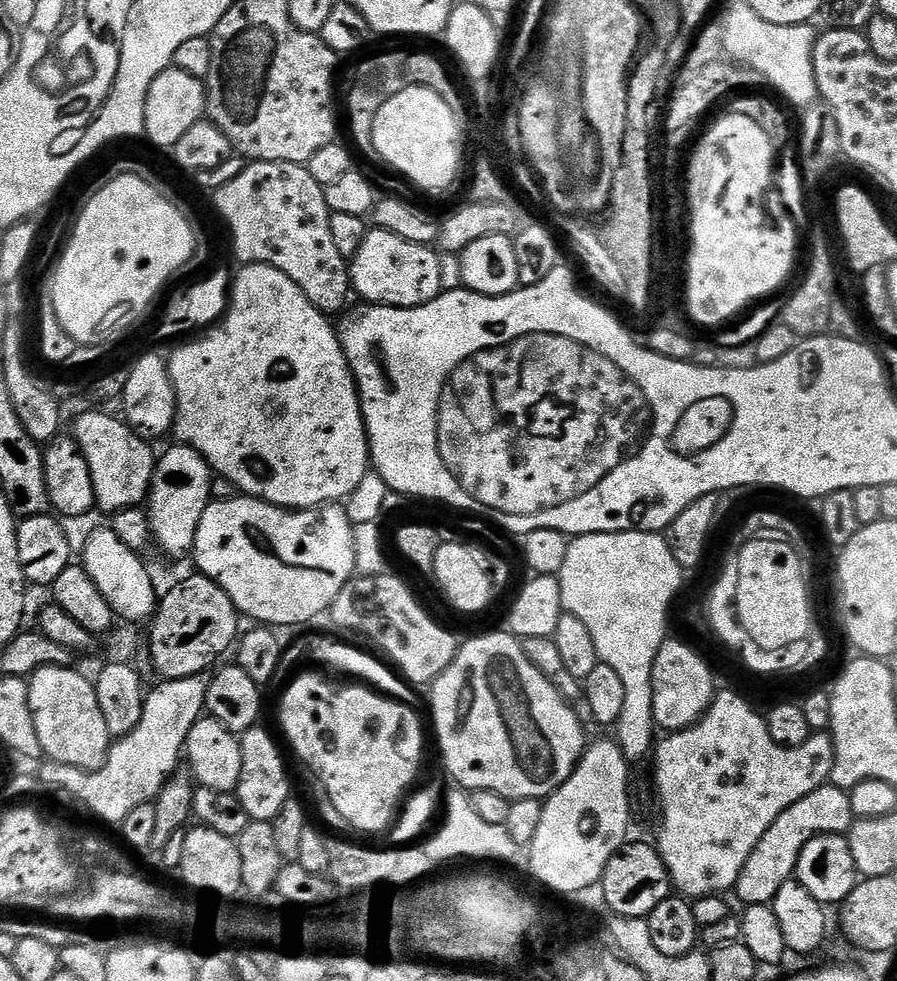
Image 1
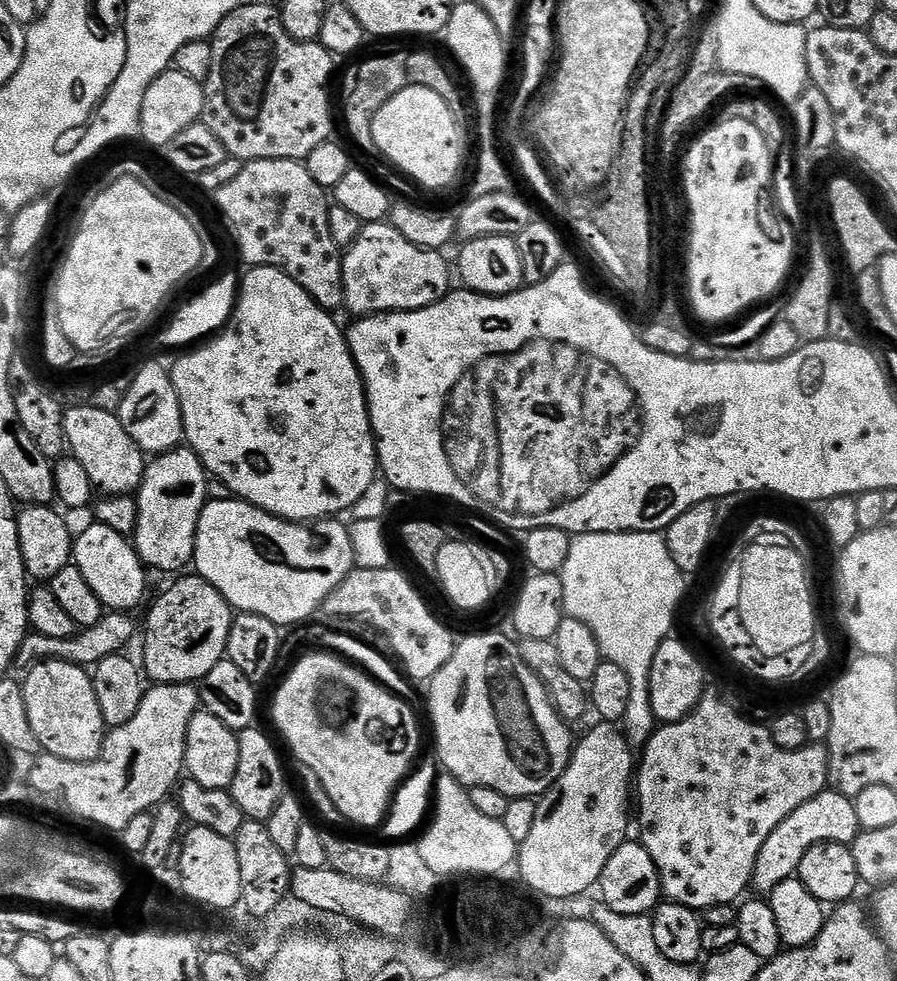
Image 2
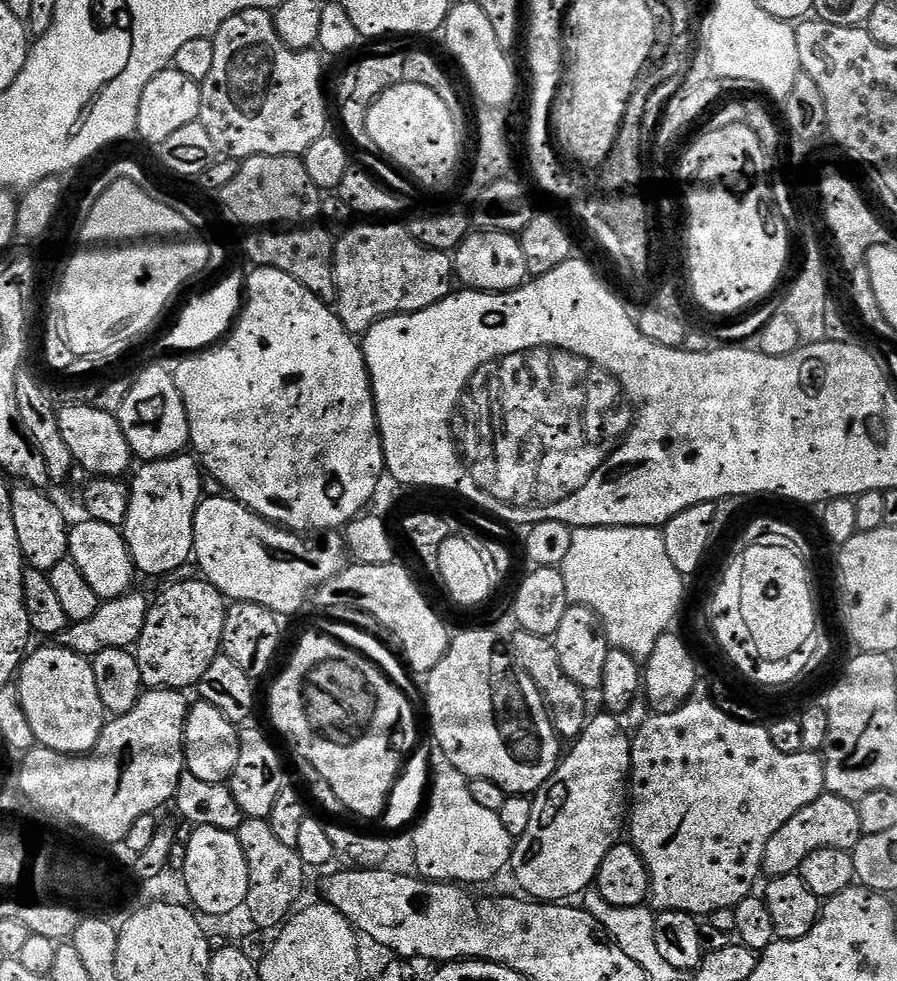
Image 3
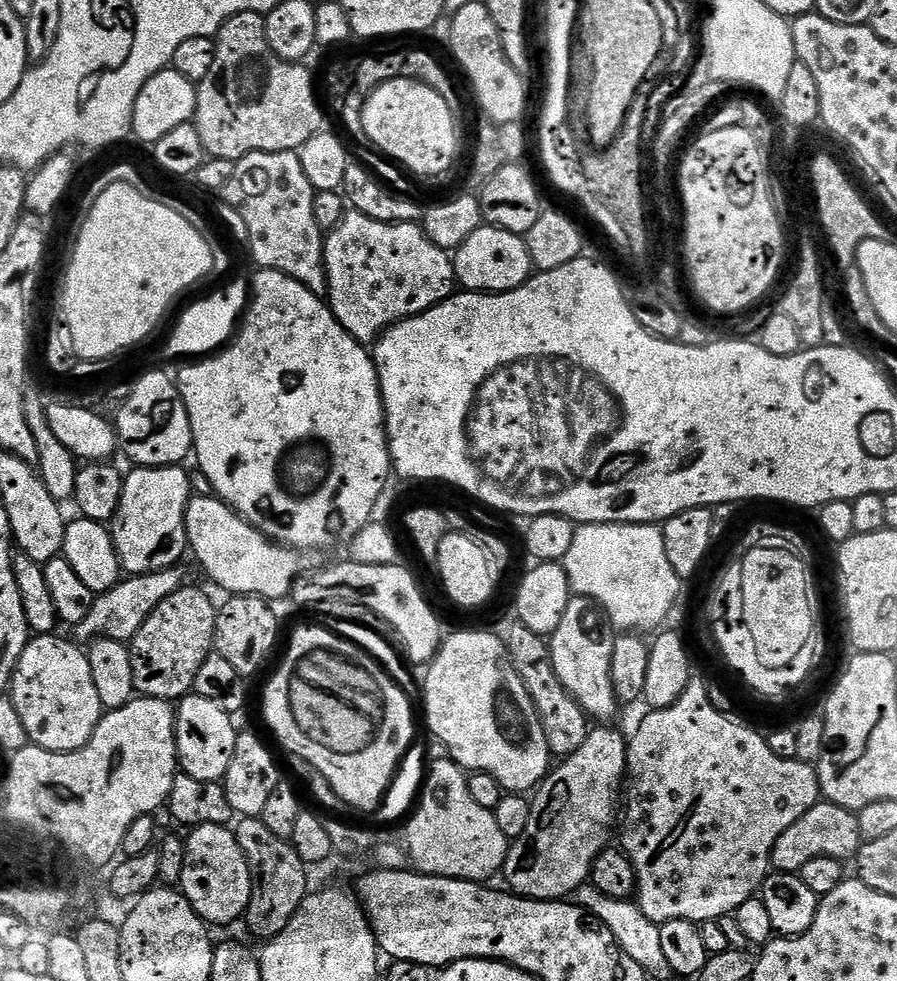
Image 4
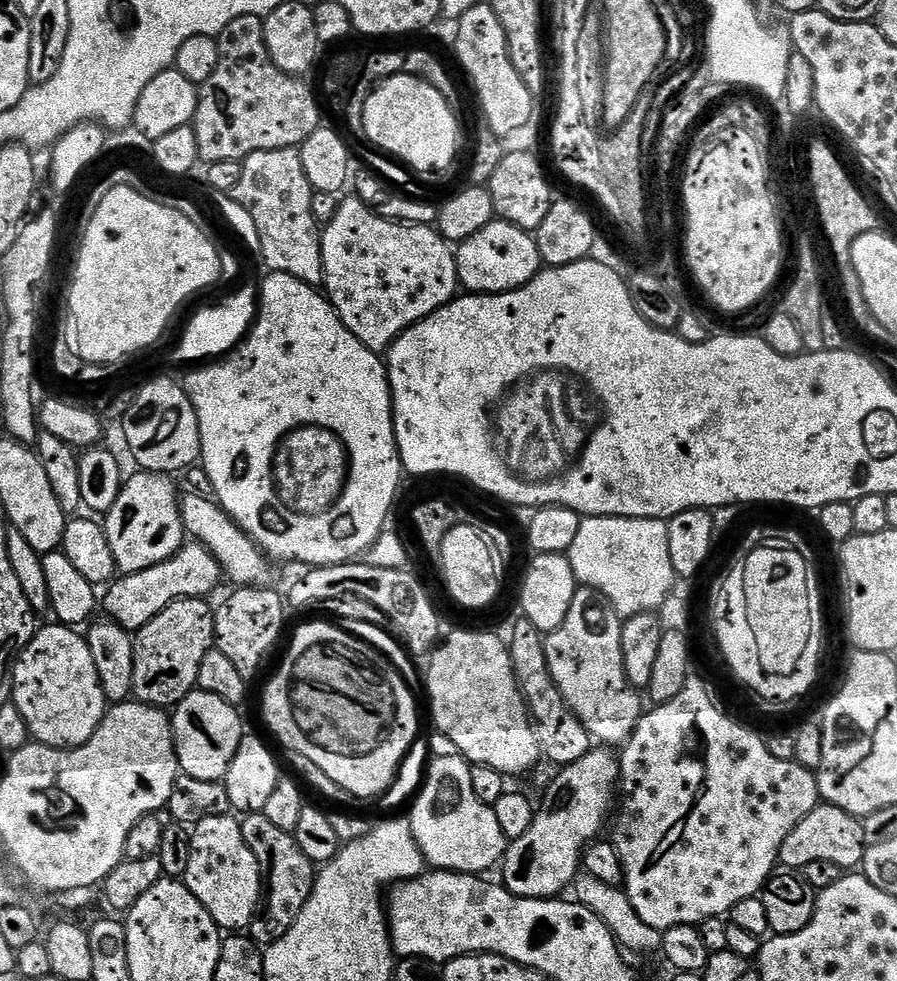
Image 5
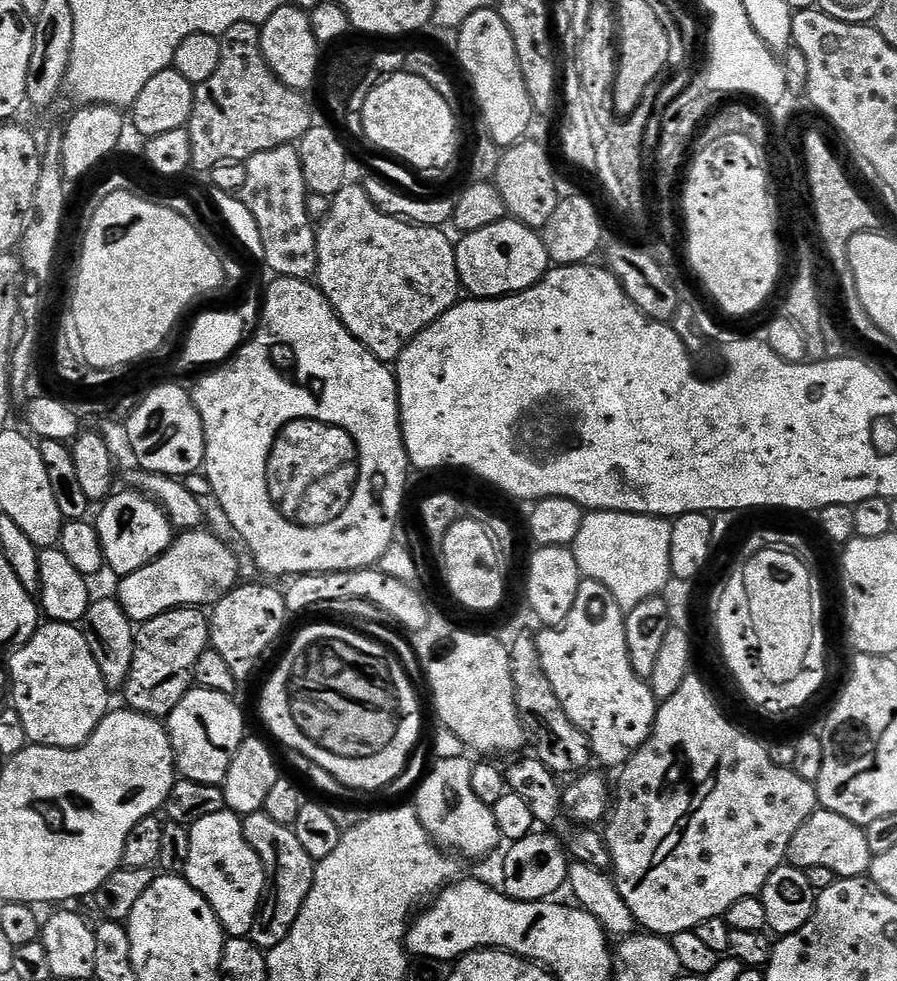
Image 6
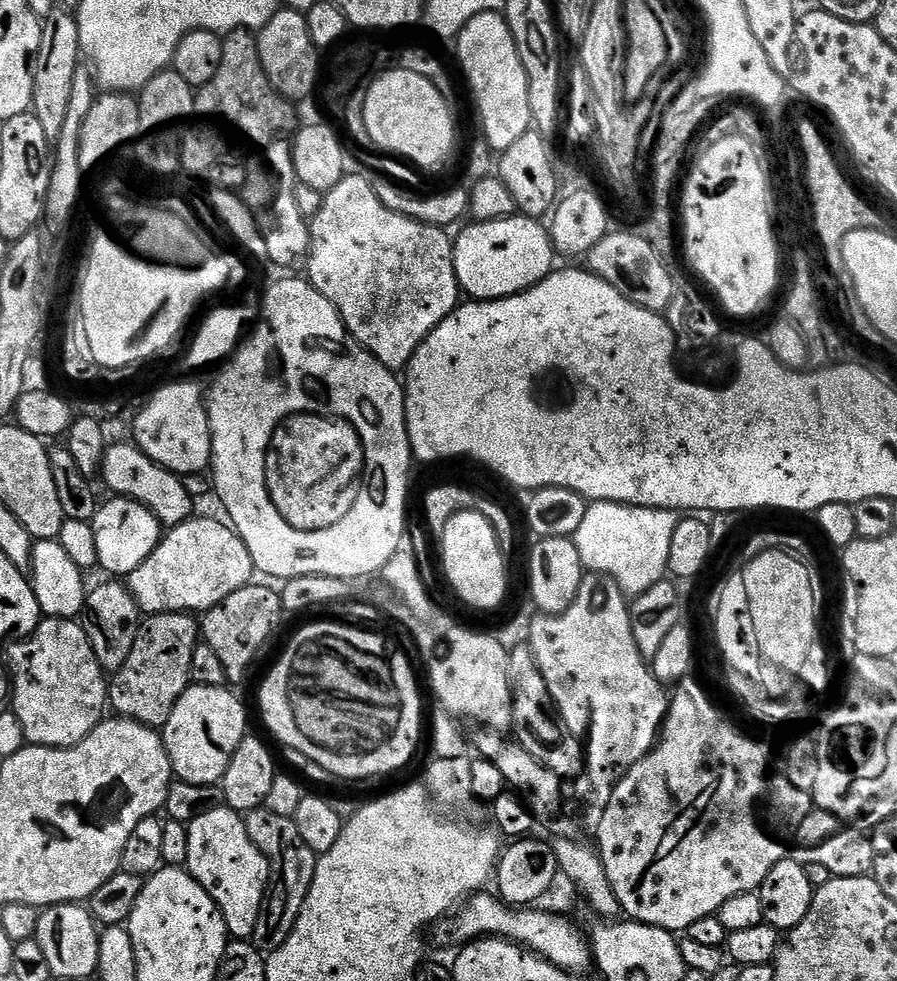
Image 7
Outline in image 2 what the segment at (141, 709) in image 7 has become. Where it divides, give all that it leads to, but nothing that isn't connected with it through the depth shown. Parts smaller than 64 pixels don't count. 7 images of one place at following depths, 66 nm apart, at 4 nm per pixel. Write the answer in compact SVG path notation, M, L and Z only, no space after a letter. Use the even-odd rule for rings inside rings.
M184 574L179 578L173 579L176 581L153 602L152 609L148 612L148 621L142 624L142 636L144 632L144 660L142 659L142 672L153 685L196 684L197 682L202 682L206 678L206 674L210 674L210 670L214 670L214 666L218 666L218 662L225 659L228 650L228 639L230 638L230 626L234 619L234 609L228 605L226 598L222 598L222 594L217 588L210 586L210 582L206 582L198 574L188 575L189 574Z

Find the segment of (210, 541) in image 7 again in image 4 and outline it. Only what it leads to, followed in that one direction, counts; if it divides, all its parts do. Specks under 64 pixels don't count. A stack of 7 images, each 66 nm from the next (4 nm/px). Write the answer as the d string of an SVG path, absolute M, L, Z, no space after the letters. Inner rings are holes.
M177 566L161 572L151 572L145 576L128 576L110 590L99 593L95 597L90 614L86 614L86 618L82 618L82 622L75 625L75 639L80 642L95 642L101 638L131 642L146 622L146 618L150 618L152 611L163 600L170 598L170 594L185 587L186 580L182 569L183 567Z

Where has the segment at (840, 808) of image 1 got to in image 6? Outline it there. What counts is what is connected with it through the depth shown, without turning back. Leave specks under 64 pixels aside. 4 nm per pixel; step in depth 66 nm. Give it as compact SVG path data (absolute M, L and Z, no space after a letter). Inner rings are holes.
M820 808L812 812L810 818L806 818L802 826L798 826L798 834L790 838L786 860L796 868L805 870L810 866L826 866L826 870L834 870L836 877L844 879L845 876L852 880L855 876L868 876L872 858L873 854L861 825L850 822L850 818L842 818L842 814Z

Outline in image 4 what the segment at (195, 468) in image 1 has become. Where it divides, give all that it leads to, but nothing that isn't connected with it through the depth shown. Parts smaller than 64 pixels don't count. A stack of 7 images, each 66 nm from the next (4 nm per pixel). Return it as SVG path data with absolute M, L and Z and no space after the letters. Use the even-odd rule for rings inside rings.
M180 466L171 468L141 468L131 469L132 473L124 476L124 489L120 499L120 510L116 519L111 521L110 531L112 541L116 546L116 553L120 558L121 569L128 576L145 576L151 572L161 572L167 568L177 567L181 563L184 552L189 551L188 531L186 530L186 510L194 495L192 478Z

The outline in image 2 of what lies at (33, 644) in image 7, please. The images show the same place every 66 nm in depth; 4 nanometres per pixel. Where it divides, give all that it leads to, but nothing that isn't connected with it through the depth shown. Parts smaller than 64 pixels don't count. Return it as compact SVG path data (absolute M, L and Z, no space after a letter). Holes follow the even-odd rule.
M42 660L31 665L27 672L28 677L22 680L26 710L30 730L34 730L34 738L38 738L41 749L47 755L66 758L70 762L90 762L99 758L106 725L102 710L98 710L89 669L70 662Z

